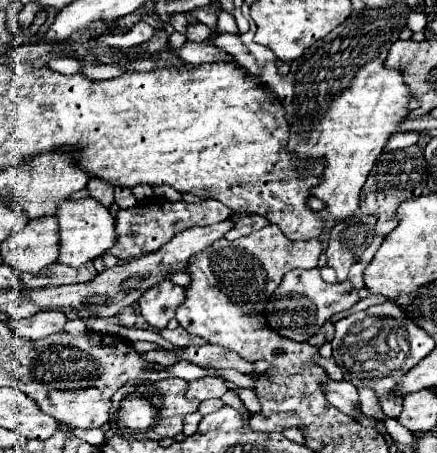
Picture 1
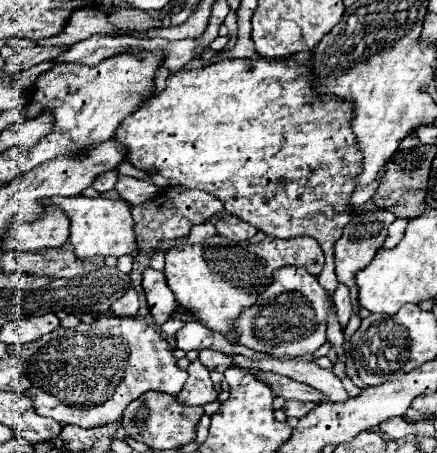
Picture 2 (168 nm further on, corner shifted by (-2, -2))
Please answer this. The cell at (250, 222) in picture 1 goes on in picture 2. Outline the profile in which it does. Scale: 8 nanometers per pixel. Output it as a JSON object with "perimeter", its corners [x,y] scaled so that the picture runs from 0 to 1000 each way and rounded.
{"perimeter":[[[515,477],[506,490],[497,490],[497,517],[515,521],[524,530],[551,534],[588,517],[588,503],[574,503],[574,494],[556,486],[538,486],[538,477]]]}

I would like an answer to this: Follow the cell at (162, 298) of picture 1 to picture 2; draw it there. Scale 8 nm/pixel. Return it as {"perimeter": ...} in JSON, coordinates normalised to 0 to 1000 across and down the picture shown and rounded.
{"perimeter":[[[336,592],[327,600],[327,640],[332,640],[332,653],[336,653],[341,684],[355,702],[355,711],[368,720],[373,711],[382,711],[391,702],[391,689],[405,675],[400,653],[396,653],[391,636],[382,631],[373,600]]]}

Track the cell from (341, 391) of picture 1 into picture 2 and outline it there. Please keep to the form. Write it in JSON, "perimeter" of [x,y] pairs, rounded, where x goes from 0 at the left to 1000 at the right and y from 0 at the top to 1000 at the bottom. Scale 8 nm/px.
{"perimeter":[[[529,786],[538,808],[561,817],[597,817],[597,821],[629,821],[643,830],[657,830],[666,839],[693,843],[739,870],[753,874],[757,887],[794,883],[794,861],[785,857],[780,839],[757,821],[730,812],[721,799],[689,799],[689,795],[643,795],[643,790],[597,790],[574,795],[561,786]]]}

